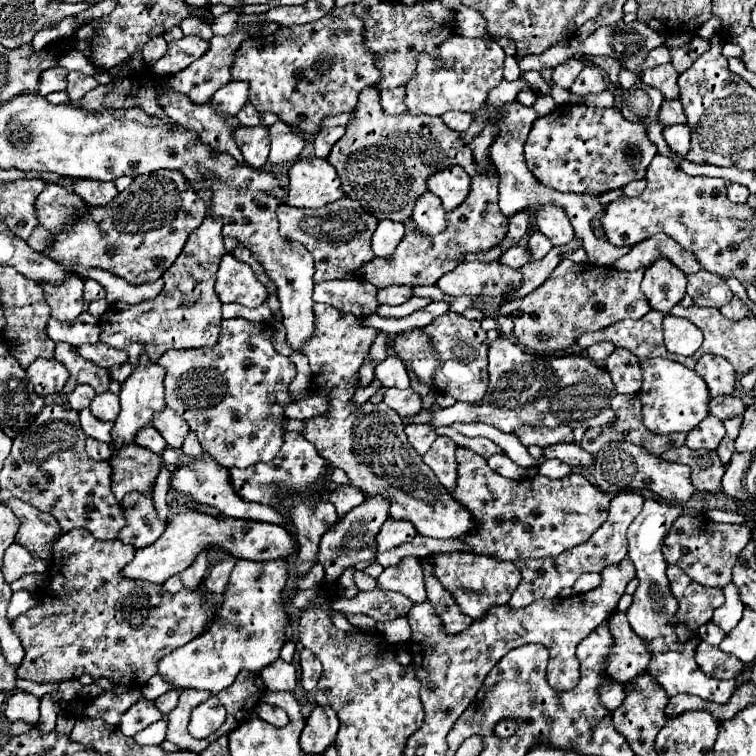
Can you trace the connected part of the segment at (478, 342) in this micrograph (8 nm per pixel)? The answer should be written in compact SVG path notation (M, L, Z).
M446 312L444 316L432 320L424 328L424 332L440 356L440 364L436 368L436 374L432 376L434 386L440 392L452 394L456 400L464 400L464 402L482 400L488 388L488 370L486 370L488 340L486 340L486 332L480 328L480 322L466 320L462 314L456 312Z

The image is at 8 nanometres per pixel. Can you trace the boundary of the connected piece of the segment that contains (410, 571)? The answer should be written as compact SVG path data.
M406 556L398 566L384 568L384 572L376 578L376 586L380 590L392 590L408 596L412 602L424 602L426 590L422 582L422 566L420 558Z

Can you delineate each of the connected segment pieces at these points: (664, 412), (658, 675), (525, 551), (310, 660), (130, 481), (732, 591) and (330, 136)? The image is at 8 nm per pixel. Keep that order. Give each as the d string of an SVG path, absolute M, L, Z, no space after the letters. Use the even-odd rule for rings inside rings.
M666 358L644 360L642 370L644 370L644 386L638 392L644 404L642 416L644 416L644 424L654 434L690 432L708 416L710 390L694 370L688 370L686 366L680 366Z
M646 500L642 512L630 524L630 528L628 528L628 558L636 566L636 576L640 580L640 586L634 592L634 602L628 608L626 616L628 616L630 628L638 634L638 638L644 640L644 644L648 646L648 652L652 654L650 664L646 666L644 674L652 676L654 682L660 688L664 688L664 692L668 696L686 692L686 694L700 696L708 702L726 704L736 690L736 680L718 680L718 678L710 678L708 674L704 674L694 660L694 652L696 652L698 644L702 642L700 636L676 620L678 600L670 592L670 582L666 578L668 564L664 562L660 546L672 526L672 522L680 514L682 514L680 504Z
M458 446L456 458L460 464L460 478L452 496L468 506L476 522L480 522L476 534L462 538L476 554L486 554L496 560L558 556L564 550L588 542L588 538L606 522L612 496L594 488L578 472L560 480L538 474L516 482L494 472L480 454L462 446Z
M304 648L300 652L300 670L302 670L300 682L302 682L304 690L316 688L316 684L318 684L318 680L322 676L322 664L320 664L320 660L308 648Z
M138 444L122 446L108 460L112 466L112 492L122 502L126 492L150 492L160 472L162 458Z
M733 583L726 585L726 588L722 592L724 592L726 602L714 612L712 622L718 624L724 632L730 632L740 622L744 606L742 606L742 602L738 598L738 590L736 590L736 586Z
M336 126L336 128L322 128L318 134L316 134L316 140L314 140L314 152L318 158L328 158L332 146L344 136L346 128L344 126Z

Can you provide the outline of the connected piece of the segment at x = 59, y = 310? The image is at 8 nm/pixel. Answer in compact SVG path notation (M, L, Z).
M68 272L66 280L62 284L50 284L40 282L46 302L52 308L52 318L58 320L74 320L84 310L84 282L78 274Z

